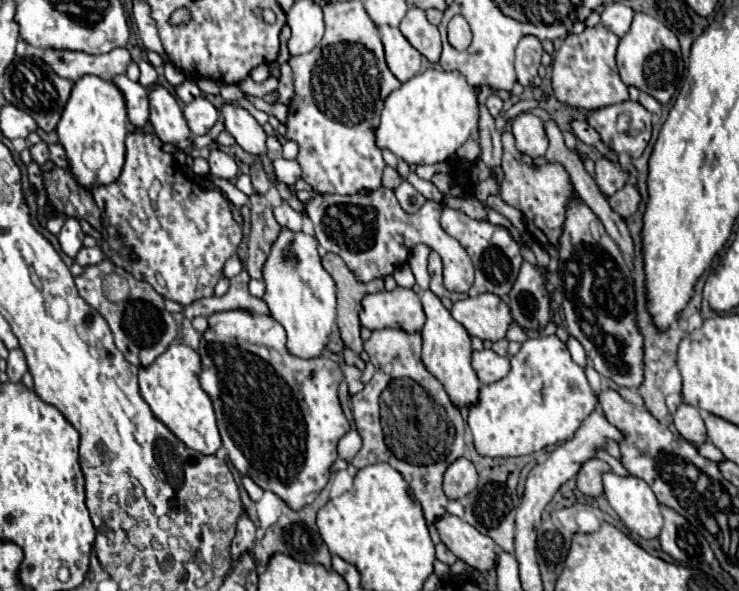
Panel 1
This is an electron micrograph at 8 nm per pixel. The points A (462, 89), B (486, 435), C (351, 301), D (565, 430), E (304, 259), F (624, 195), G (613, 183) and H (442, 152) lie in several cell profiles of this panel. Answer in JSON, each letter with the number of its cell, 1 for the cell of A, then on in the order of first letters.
{"A":1,"B":2,"C":3,"D":2,"E":4,"F":5,"G":6,"H":1}

